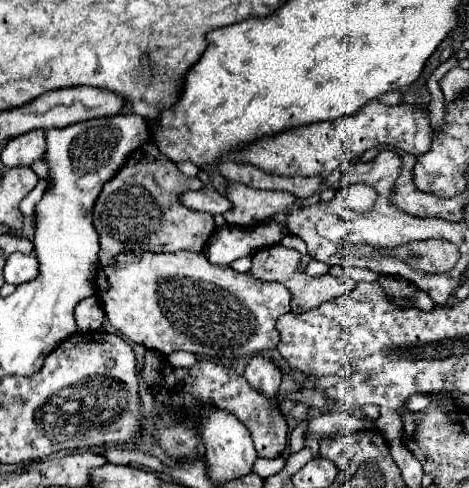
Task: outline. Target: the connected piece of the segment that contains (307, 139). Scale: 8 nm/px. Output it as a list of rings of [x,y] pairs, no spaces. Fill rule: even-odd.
[[[370,100],[370,104],[364,104],[354,116],[286,130],[278,136],[270,136],[270,138],[258,140],[256,144],[250,144],[242,152],[238,152],[236,158],[250,162],[270,174],[328,176],[342,162],[356,160],[362,152],[370,150],[370,146],[390,144],[390,146],[400,146],[402,152],[422,156],[430,150],[430,140],[432,140],[432,128],[428,122],[426,106],[408,104],[408,102],[388,106],[380,100]]]

